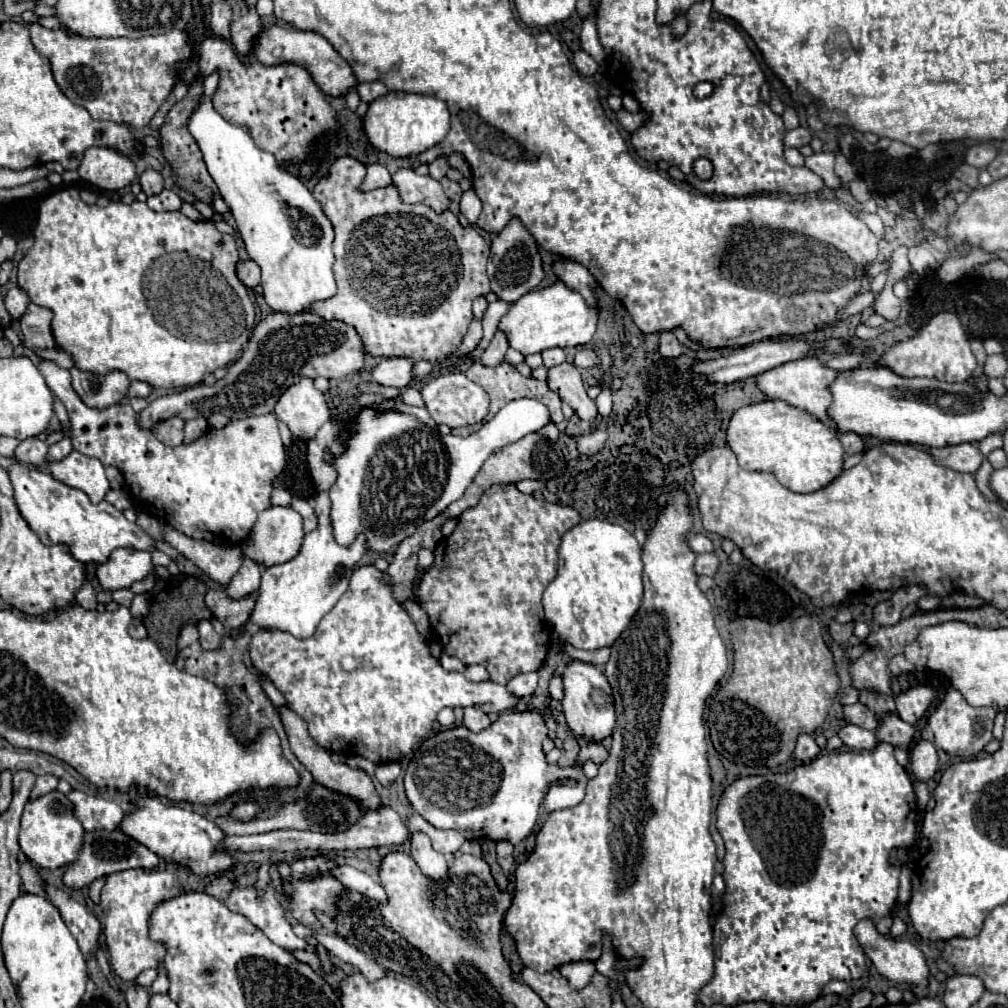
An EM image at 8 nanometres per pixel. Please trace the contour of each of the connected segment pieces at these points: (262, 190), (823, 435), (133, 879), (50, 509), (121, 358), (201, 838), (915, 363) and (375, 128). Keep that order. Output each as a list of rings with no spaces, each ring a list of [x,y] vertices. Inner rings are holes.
[[[196,57],[190,61],[178,61],[174,63],[176,83],[192,85],[194,81],[202,83],[202,95],[198,99],[198,107],[192,111],[188,119],[188,131],[196,139],[204,163],[208,167],[210,177],[214,179],[224,203],[230,207],[230,213],[238,225],[238,233],[244,241],[244,247],[252,261],[258,263],[262,269],[262,287],[264,287],[264,301],[274,309],[282,313],[300,313],[308,311],[310,303],[324,301],[336,295],[336,281],[332,273],[334,265],[334,253],[332,253],[332,241],[334,241],[334,229],[330,219],[324,215],[322,205],[316,201],[312,191],[290,171],[282,169],[276,163],[276,157],[264,149],[260,149],[254,143],[254,137],[248,129],[234,125],[226,121],[212,105],[212,97],[216,93],[216,87],[220,83],[220,73],[214,71],[210,75],[202,75]]]
[[[766,399],[738,409],[726,429],[726,443],[744,469],[768,471],[794,493],[818,491],[842,473],[844,449],[836,431],[782,399]]]
[[[126,869],[108,875],[102,889],[102,929],[106,945],[110,951],[110,965],[118,977],[124,981],[136,979],[144,969],[158,969],[164,959],[164,945],[148,937],[148,919],[158,903],[182,893],[178,877],[170,871],[146,871],[146,869]]]
[[[14,463],[8,473],[14,485],[18,509],[44,545],[66,543],[70,545],[70,553],[82,563],[106,563],[110,553],[118,547],[132,547],[140,551],[154,547],[154,541],[136,523],[130,523],[122,511],[106,501],[92,505],[84,491],[60,483],[48,471],[34,465]]]
[[[66,187],[56,191],[54,195],[46,197],[40,203],[40,213],[38,213],[38,225],[36,225],[36,243],[34,247],[24,255],[24,259],[18,265],[18,285],[28,293],[30,301],[42,307],[48,307],[54,311],[52,319],[52,331],[56,337],[56,343],[62,351],[70,353],[76,361],[76,367],[82,371],[92,371],[106,375],[114,369],[124,371],[132,381],[144,381],[150,383],[152,387],[164,387],[164,389],[180,389],[180,387],[192,387],[202,383],[204,375],[214,373],[220,367],[228,367],[238,359],[238,353],[248,343],[248,337],[254,329],[254,305],[248,297],[248,289],[240,283],[236,277],[236,263],[238,263],[238,249],[234,243],[232,235],[222,235],[212,221],[192,221],[180,211],[152,211],[146,203],[120,203],[112,201],[108,207],[98,207],[98,205],[86,205],[78,189]]]
[[[138,797],[136,807],[138,811],[126,815],[120,823],[120,829],[134,841],[158,853],[158,857],[170,857],[170,861],[202,877],[228,873],[234,867],[234,855],[228,849],[220,849],[220,841],[226,837],[224,831],[208,817],[196,811],[188,811],[180,805],[164,805],[158,797]]]
[[[938,313],[918,333],[906,341],[892,345],[876,361],[878,367],[888,367],[900,377],[934,377],[938,381],[966,381],[976,369],[976,357],[970,351],[970,343],[960,325],[960,319],[954,313]]]
[[[390,91],[368,105],[368,111],[362,119],[362,129],[378,151],[394,157],[408,157],[434,147],[446,137],[450,131],[450,111],[446,103],[436,97]]]

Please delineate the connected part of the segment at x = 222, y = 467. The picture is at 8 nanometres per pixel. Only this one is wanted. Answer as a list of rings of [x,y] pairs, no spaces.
[[[40,359],[38,369],[52,393],[68,409],[72,447],[78,453],[100,459],[104,465],[118,467],[126,479],[124,487],[138,509],[152,513],[154,505],[154,517],[180,533],[216,545],[238,547],[248,539],[256,515],[272,505],[272,483],[286,465],[274,413],[230,419],[226,427],[206,431],[190,445],[168,447],[152,431],[136,425],[136,411],[130,405],[118,403],[106,409],[90,409],[74,393],[68,369],[48,359]]]

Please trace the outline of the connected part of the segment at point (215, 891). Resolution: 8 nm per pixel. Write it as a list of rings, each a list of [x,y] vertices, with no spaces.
[[[220,875],[204,891],[210,893],[210,895],[214,895],[214,897],[218,897],[218,899],[226,899],[232,889],[234,889],[234,881],[226,879],[226,875]]]

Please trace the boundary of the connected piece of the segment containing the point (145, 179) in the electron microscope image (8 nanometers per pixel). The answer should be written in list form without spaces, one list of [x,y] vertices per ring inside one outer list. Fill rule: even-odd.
[[[146,169],[142,175],[140,175],[140,185],[142,185],[142,191],[150,197],[150,195],[158,195],[164,185],[162,185],[162,175],[154,169]]]

